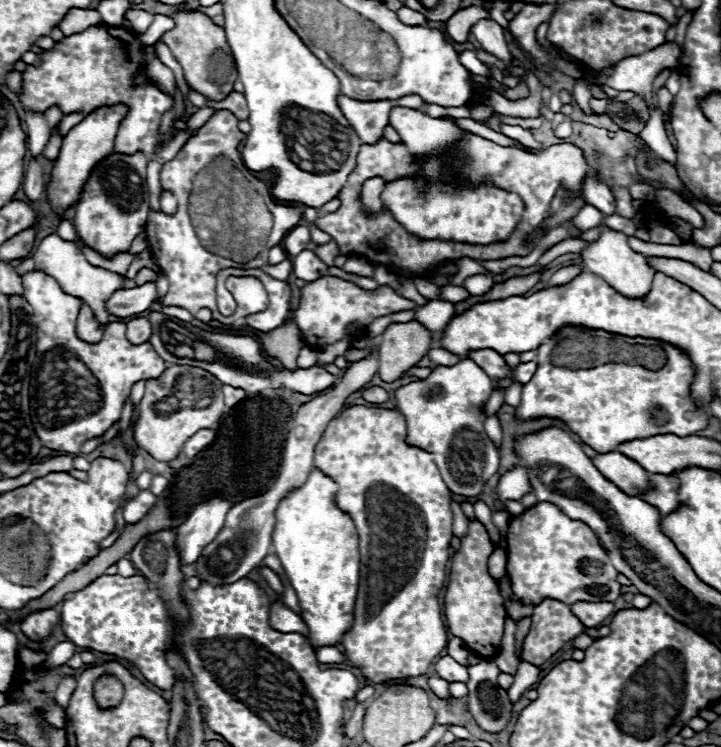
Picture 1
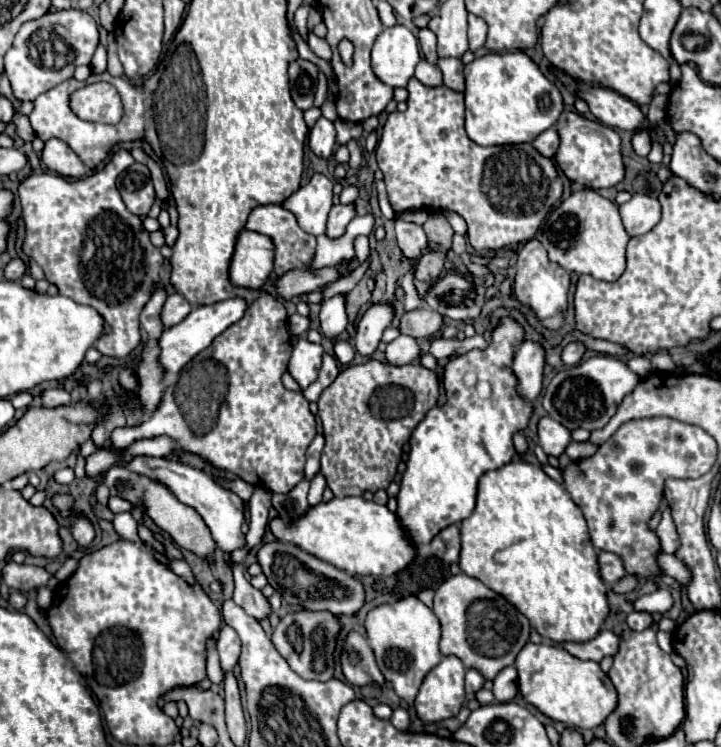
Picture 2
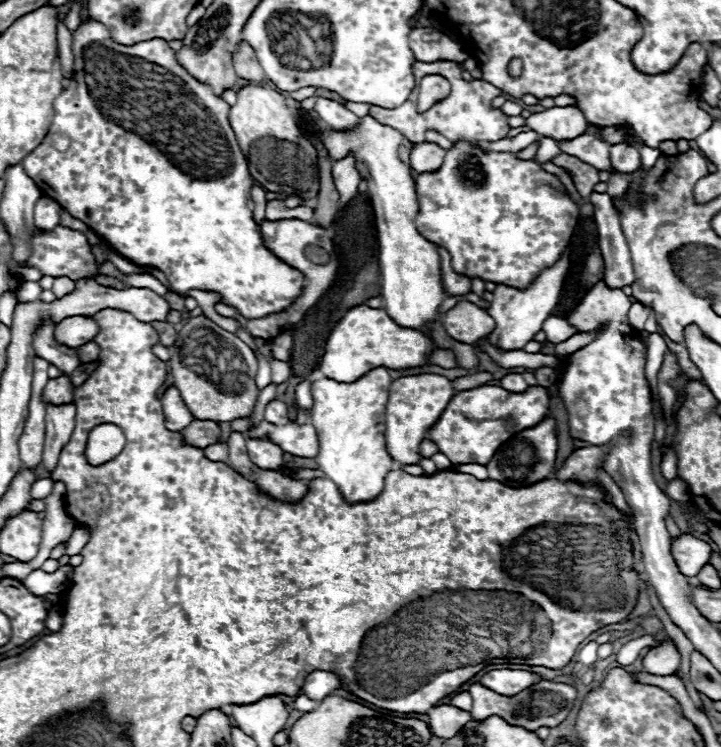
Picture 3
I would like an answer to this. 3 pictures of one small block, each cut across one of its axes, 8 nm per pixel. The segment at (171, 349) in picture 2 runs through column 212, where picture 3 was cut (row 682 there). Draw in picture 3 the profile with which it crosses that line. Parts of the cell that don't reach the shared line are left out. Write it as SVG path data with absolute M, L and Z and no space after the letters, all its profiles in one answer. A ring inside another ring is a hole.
M316 670L306 676L302 694L308 696L310 700L322 700L322 698L330 696L336 688L340 688L338 676L334 676L332 672L326 672L326 670Z

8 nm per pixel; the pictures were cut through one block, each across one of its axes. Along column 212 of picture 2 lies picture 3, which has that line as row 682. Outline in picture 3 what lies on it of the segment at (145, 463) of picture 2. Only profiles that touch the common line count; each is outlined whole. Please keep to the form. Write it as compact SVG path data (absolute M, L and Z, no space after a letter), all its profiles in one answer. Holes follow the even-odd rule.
M490 670L482 676L480 684L484 684L486 688L502 694L502 696L514 696L526 688L530 688L532 684L540 682L542 676L534 674L534 672L526 672L526 670Z

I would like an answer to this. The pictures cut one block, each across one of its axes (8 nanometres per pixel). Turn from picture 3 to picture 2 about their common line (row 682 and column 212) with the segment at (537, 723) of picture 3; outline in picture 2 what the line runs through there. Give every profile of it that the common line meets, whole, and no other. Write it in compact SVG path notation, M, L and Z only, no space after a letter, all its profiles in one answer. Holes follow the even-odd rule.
M120 466L120 468L110 468L110 470L104 474L104 482L106 482L106 486L110 488L110 494L112 494L112 496L124 498L124 500L128 500L132 506L142 506L142 508L144 508L144 516L148 516L160 530L168 532L168 534L172 536L172 542L174 542L178 548L184 548L184 550L196 554L198 558L212 562L216 544L214 544L214 538L212 538L210 530L206 528L202 516L198 516L198 512L194 512L194 508L182 504L162 482L150 480L148 476L140 476L140 474L128 470L128 468L124 468L124 466Z

